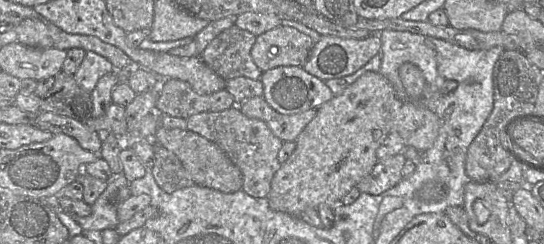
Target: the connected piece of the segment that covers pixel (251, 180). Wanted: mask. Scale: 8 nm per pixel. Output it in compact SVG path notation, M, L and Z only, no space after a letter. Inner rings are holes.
M234 105L220 112L202 112L186 119L188 130L215 143L228 156L242 174L242 191L255 198L266 198L271 182L281 164L278 153L283 141L276 137L267 124L258 119L245 116Z

